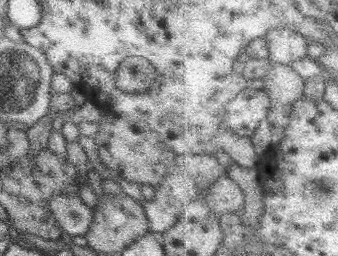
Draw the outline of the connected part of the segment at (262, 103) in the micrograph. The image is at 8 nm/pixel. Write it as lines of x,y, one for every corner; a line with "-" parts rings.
250,87
226,105
226,127
242,137
252,138
270,113
272,98
266,89

